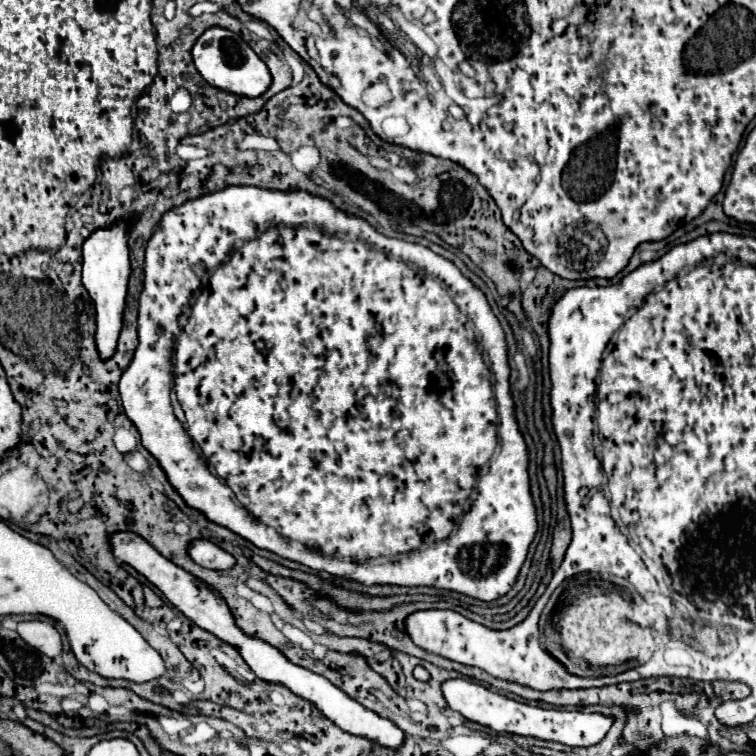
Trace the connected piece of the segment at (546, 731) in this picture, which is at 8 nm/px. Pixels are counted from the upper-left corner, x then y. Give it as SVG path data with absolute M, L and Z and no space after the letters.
M456 678L456 680L444 682L444 698L452 710L460 712L464 718L468 718L472 722L492 728L494 732L554 740L554 742L562 742L572 748L574 746L586 748L586 746L598 744L612 726L612 718L604 716L604 714L586 714L580 710L556 710L556 708L544 710L538 706L528 706L528 704L510 700L498 692L492 692L486 686L466 680L466 678Z

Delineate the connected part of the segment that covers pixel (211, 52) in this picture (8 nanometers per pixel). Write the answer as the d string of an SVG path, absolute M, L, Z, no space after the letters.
M218 26L208 28L194 44L192 58L194 58L198 72L210 86L236 94L236 96L258 98L272 84L272 74L270 74L268 66L258 58L258 54L248 46L248 42L244 42L238 34L234 34L226 28L218 28Z

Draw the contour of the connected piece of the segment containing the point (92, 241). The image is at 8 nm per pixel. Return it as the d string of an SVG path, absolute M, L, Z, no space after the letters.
M116 222L112 228L96 230L82 248L82 282L88 290L90 298L96 306L96 344L102 358L110 358L116 350L116 340L122 328L122 312L126 306L126 284L130 276L130 260L128 260L128 230L124 222Z

